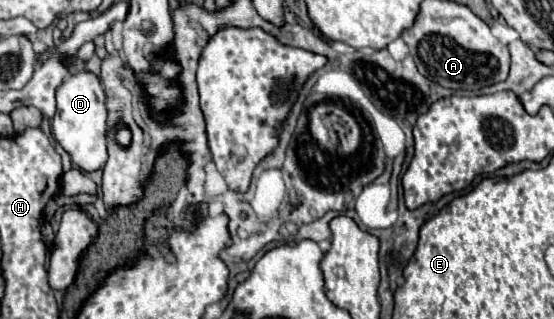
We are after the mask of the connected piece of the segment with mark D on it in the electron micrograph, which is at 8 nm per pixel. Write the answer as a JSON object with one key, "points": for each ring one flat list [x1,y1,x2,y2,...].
{"points":[[78,71,56,89,56,115,52,119,54,139,68,151,72,163,84,171,102,169,106,163,106,95,98,75]]}

